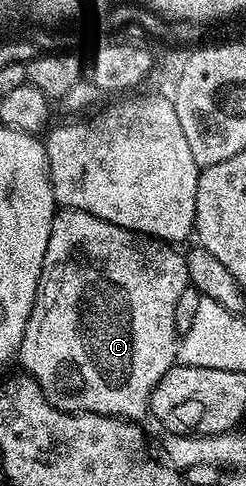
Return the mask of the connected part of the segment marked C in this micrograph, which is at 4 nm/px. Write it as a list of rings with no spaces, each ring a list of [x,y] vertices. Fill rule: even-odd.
[[[62,208],[55,213],[52,232],[48,236],[48,252],[44,252],[44,264],[36,300],[28,324],[24,328],[24,340],[16,355],[17,361],[22,361],[22,366],[26,369],[23,371],[29,377],[36,379],[53,406],[69,414],[107,414],[113,418],[131,420],[142,420],[142,417],[147,417],[151,392],[156,388],[158,381],[169,372],[171,366],[175,365],[178,357],[180,335],[176,328],[176,304],[190,285],[185,257],[174,250],[177,249],[173,245],[145,234],[137,234],[135,230],[117,226],[108,220],[100,220],[83,210]]]

